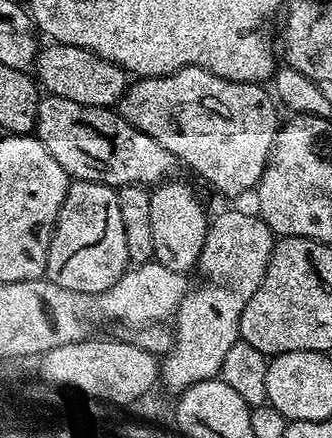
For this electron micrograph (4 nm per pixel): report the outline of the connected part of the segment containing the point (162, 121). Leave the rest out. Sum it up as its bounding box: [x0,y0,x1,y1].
[117,66,279,196]

